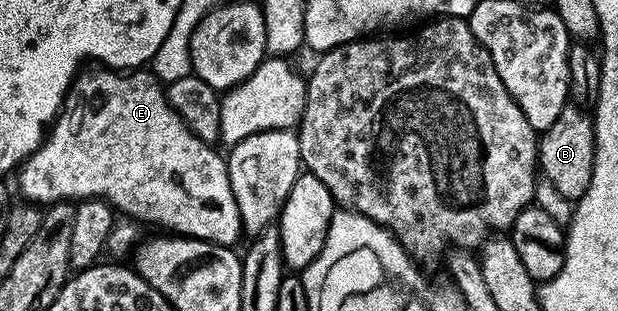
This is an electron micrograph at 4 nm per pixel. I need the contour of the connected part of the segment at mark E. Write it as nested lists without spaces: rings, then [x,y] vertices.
[[[99,69],[103,71],[80,70],[71,80],[71,90],[64,98],[63,106],[55,120],[46,132],[43,144],[18,168],[19,191],[28,204],[50,205],[52,203],[66,203],[68,201],[82,201],[84,199],[97,199],[102,197],[110,203],[116,212],[124,211],[126,218],[131,221],[143,223],[156,223],[159,227],[168,227],[168,232],[188,239],[205,239],[214,241],[221,247],[231,247],[238,241],[239,235],[244,234],[243,222],[239,217],[237,203],[233,197],[233,189],[229,185],[227,161],[222,154],[218,155],[212,144],[205,143],[192,133],[179,114],[171,108],[167,99],[164,84],[156,79],[147,69],[135,69],[130,73],[120,73],[115,69]]]

